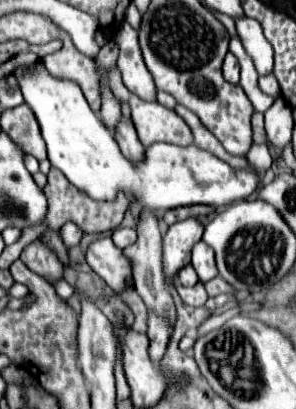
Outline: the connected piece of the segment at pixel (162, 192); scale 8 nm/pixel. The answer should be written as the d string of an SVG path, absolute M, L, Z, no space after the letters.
M42 62L26 68L24 76L16 80L24 102L32 108L40 124L42 138L48 148L48 160L52 166L62 170L64 176L76 184L76 188L84 190L94 200L114 200L114 194L122 190L140 206L156 212L190 204L210 204L220 208L252 196L260 184L258 172L272 166L272 156L266 144L252 146L250 152L256 154L248 154L250 170L238 170L194 144L182 148L160 142L146 148L146 162L134 168L122 156L112 132L102 124L98 114L88 108L88 102L76 82L52 76Z

